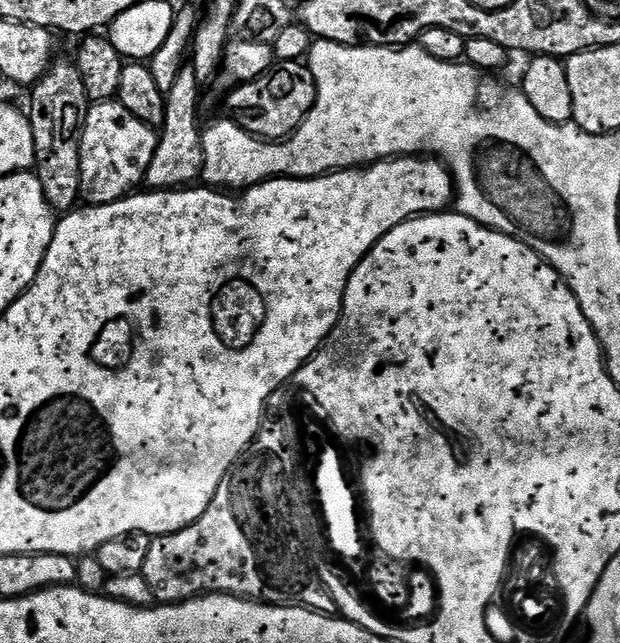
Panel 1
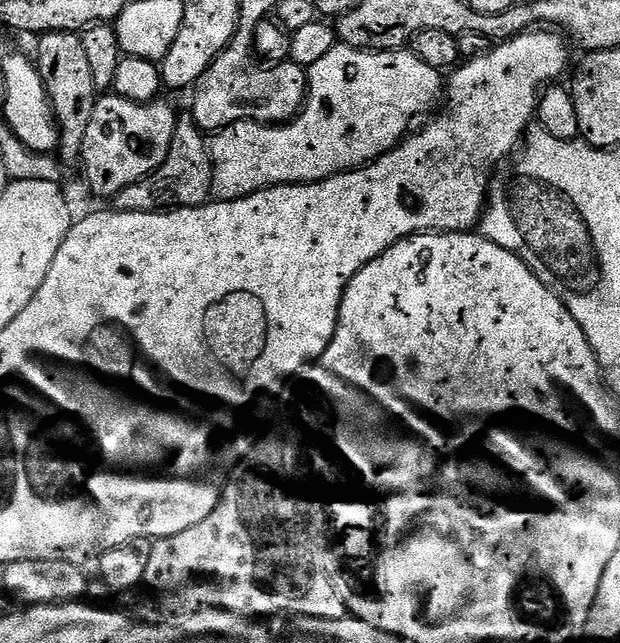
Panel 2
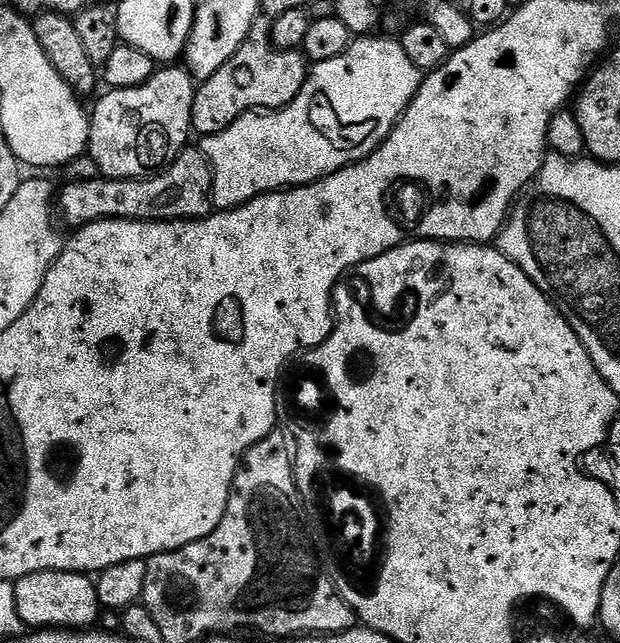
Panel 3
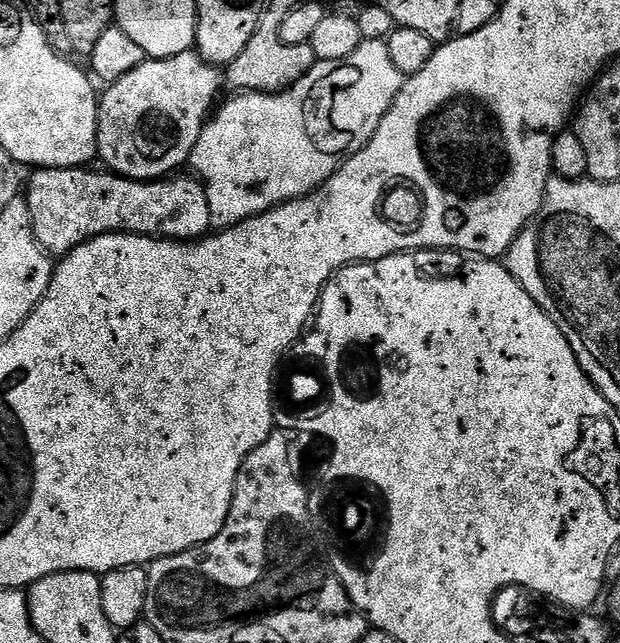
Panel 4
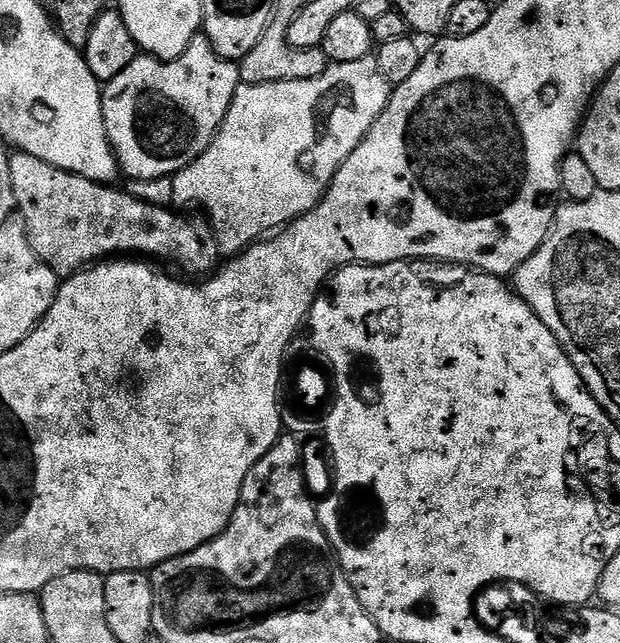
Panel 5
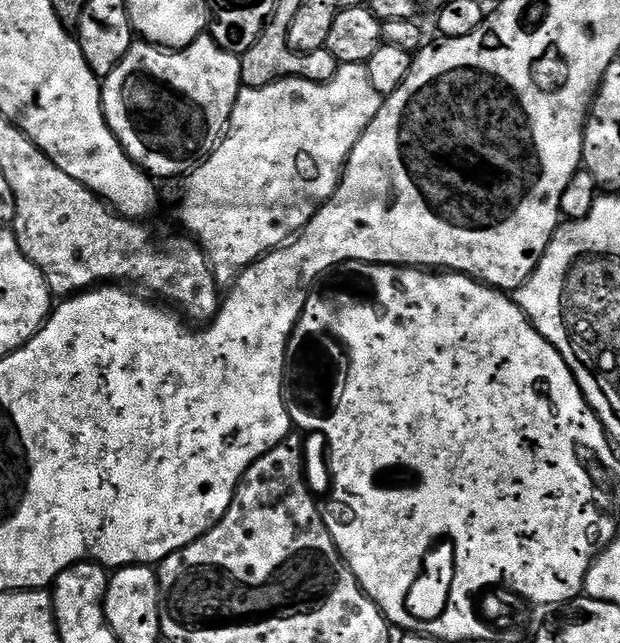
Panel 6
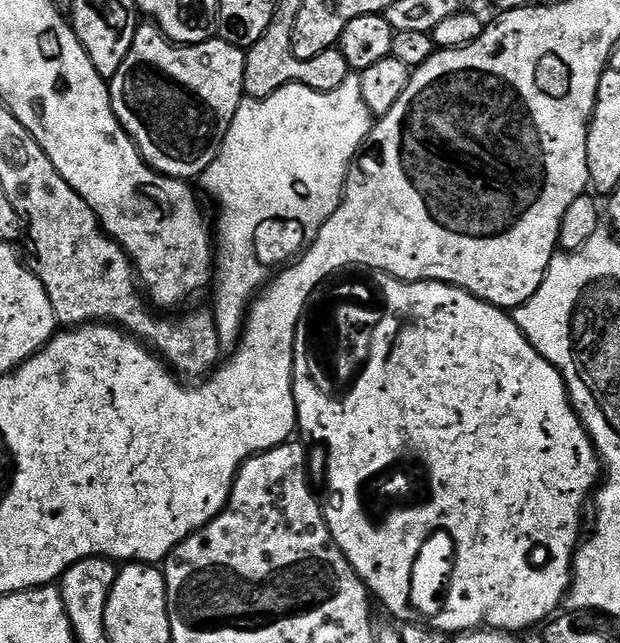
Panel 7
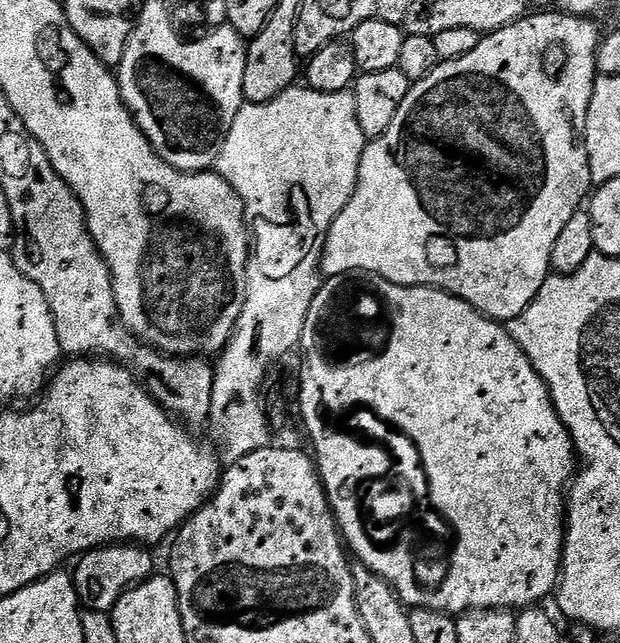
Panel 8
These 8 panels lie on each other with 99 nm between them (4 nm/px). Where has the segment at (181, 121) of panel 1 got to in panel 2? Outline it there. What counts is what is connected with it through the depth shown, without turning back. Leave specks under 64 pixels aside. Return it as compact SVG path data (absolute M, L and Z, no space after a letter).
M191 122L177 123L170 150L160 168L149 176L131 184L114 197L114 204L122 212L152 212L177 206L193 208L209 203L212 196L212 153L205 133Z

